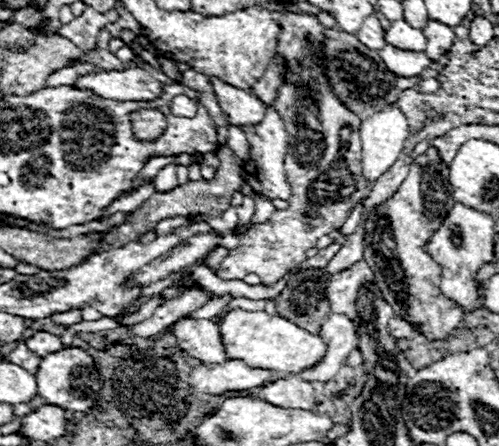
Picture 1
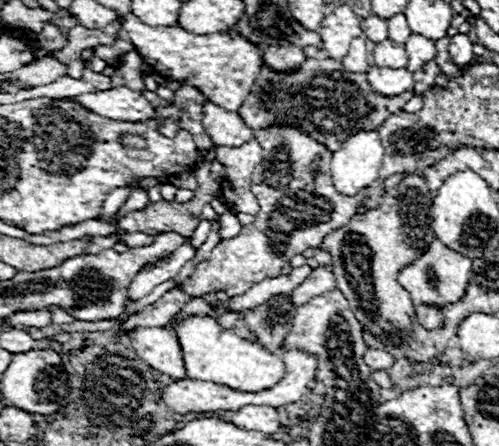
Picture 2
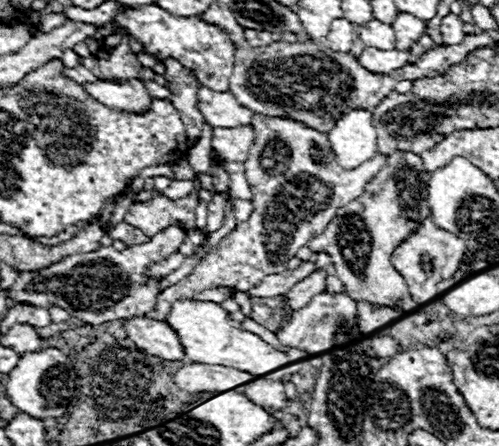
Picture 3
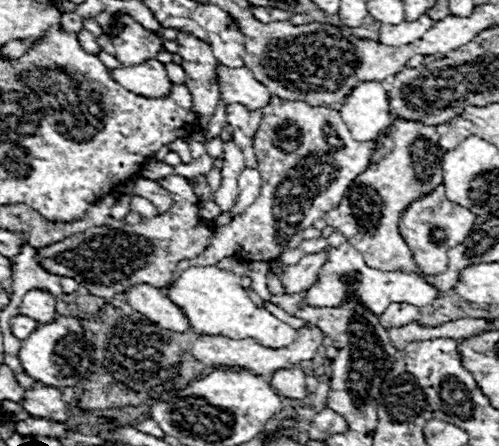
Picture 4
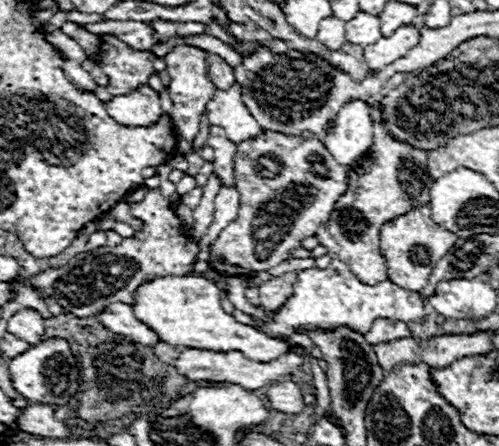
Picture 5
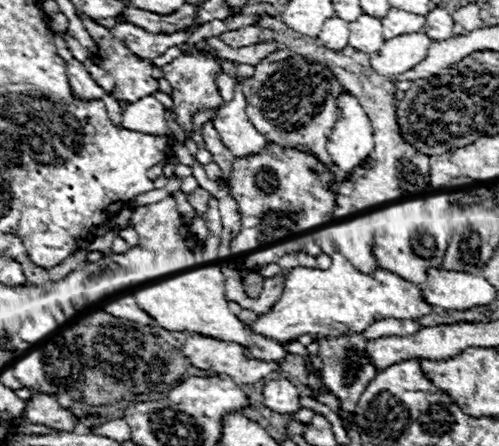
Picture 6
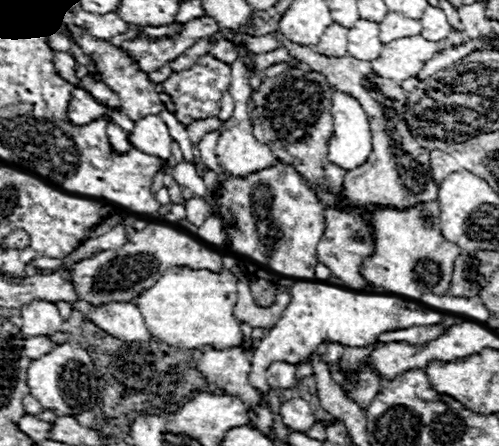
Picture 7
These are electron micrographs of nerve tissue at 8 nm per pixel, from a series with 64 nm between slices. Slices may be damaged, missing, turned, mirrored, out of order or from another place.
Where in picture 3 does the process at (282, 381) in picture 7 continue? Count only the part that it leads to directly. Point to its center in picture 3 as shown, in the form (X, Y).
(212, 339)

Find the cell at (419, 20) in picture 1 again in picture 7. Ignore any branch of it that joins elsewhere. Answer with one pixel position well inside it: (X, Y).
(374, 8)

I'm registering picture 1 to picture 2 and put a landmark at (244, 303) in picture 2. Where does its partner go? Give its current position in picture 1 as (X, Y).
(274, 287)

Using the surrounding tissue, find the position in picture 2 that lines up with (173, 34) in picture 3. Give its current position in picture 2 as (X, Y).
(187, 52)

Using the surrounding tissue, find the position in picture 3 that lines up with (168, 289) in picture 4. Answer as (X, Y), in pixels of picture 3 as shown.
(156, 317)

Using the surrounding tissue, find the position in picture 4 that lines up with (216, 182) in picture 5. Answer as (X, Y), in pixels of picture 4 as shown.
(235, 159)

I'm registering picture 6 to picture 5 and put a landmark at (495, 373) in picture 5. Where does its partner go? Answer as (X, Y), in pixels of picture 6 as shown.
(498, 363)

